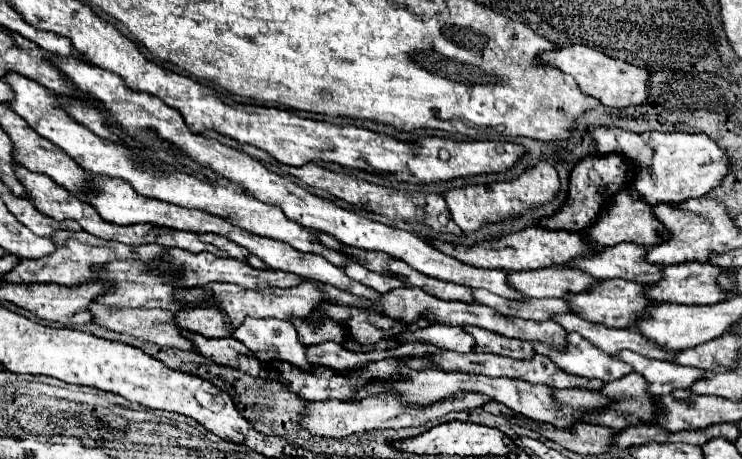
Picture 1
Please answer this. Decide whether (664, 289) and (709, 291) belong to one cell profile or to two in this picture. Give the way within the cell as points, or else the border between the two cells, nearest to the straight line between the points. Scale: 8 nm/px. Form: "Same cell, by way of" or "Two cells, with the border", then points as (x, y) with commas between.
Same cell, by way of (686, 288)

